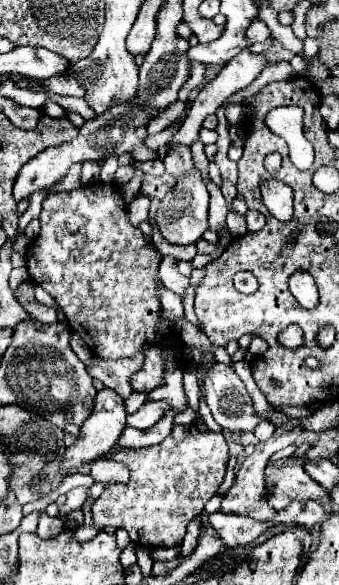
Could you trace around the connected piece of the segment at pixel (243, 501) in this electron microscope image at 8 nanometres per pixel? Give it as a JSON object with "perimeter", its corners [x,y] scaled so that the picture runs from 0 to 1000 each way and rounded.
{"perimeter":[[[847,726],[847,730],[823,730],[823,733],[811,737],[811,744],[805,744],[794,754],[758,757],[758,761],[752,761],[752,771],[717,788],[711,802],[699,805],[699,815],[693,815],[687,832],[676,836],[676,843],[664,846],[664,853],[652,856],[652,870],[658,870],[664,877],[699,877],[699,880],[735,880],[735,877],[746,880],[746,877],[752,877],[758,887],[799,887],[799,884],[811,880],[811,870],[799,870],[799,867],[788,863],[788,856],[776,856],[782,795],[788,795],[788,785],[794,785],[811,771],[823,771],[823,768],[835,768],[835,764],[870,757],[888,740],[894,740],[888,733],[876,733],[876,730],[864,730],[864,726]]]}

